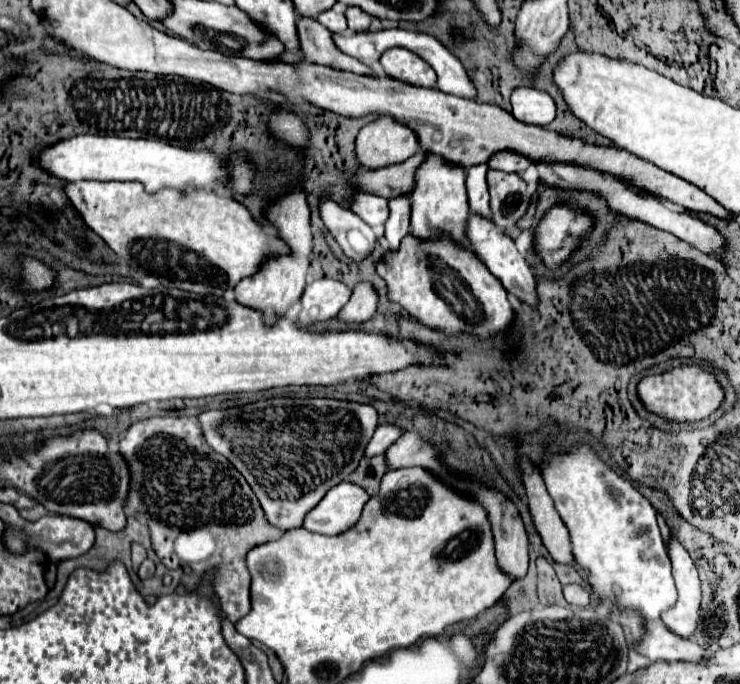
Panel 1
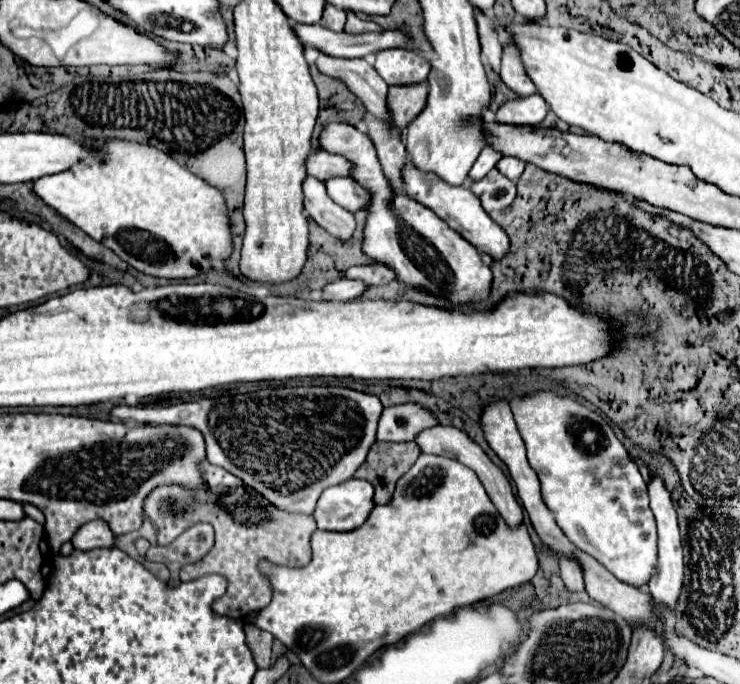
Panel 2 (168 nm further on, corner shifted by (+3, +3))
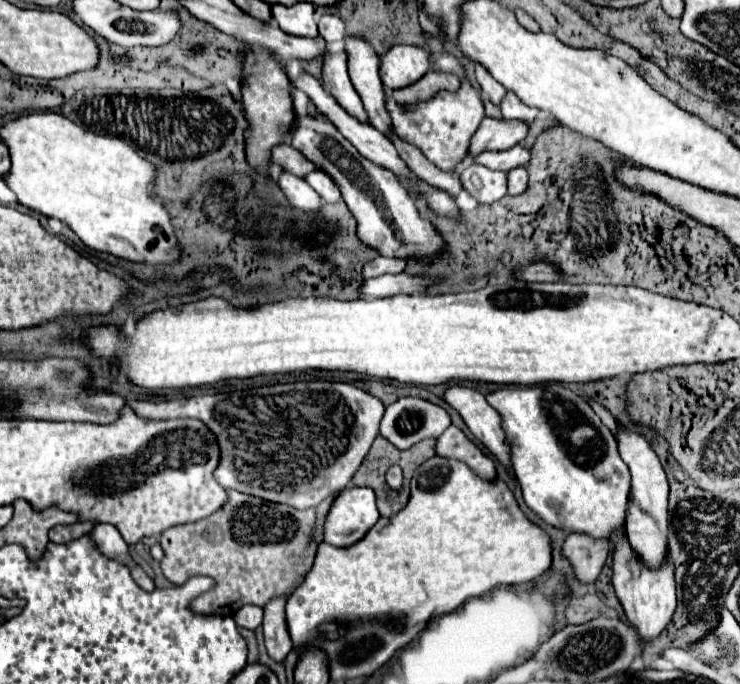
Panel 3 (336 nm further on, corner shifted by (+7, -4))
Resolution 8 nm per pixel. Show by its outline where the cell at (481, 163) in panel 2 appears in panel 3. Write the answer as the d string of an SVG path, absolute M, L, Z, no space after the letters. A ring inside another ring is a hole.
M512 146L502 152L480 152L478 156L472 158L472 162L486 166L490 170L512 170L516 166L526 166L528 156L530 156L530 150L522 146Z

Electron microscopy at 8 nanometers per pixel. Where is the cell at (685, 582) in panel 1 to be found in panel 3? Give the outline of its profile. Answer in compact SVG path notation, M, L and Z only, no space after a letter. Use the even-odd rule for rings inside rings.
M620 428L618 450L622 460L628 464L632 476L632 496L628 506L626 528L628 542L632 546L632 552L640 558L640 562L646 564L650 570L656 570L664 564L664 558L668 556L668 480L658 456L652 452L650 444L642 436Z

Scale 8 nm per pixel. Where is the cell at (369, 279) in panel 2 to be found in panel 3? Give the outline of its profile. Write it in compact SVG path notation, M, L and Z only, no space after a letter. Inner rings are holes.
M378 256L372 262L364 264L362 278L374 278L374 276L382 276L382 274L400 274L404 270L404 266L406 266L406 260Z

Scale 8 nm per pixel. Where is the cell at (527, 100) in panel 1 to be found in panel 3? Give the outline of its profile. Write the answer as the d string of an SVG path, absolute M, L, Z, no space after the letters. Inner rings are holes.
M484 118L476 136L472 138L472 148L468 158L484 150L508 150L522 142L528 134L528 124L524 120L504 120L504 118Z

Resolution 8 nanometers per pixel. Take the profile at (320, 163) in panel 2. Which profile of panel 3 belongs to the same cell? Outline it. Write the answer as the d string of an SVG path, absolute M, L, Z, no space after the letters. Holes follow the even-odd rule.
M282 144L280 148L272 150L272 160L274 160L274 164L282 166L284 170L288 170L294 176L300 176L300 178L304 178L306 174L316 170L316 166L302 152L292 148L290 144Z

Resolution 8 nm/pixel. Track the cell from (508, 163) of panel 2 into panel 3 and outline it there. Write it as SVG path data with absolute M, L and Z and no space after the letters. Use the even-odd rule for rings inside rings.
M518 166L518 168L512 168L508 170L508 194L520 194L524 192L524 186L528 182L528 172L524 166Z

